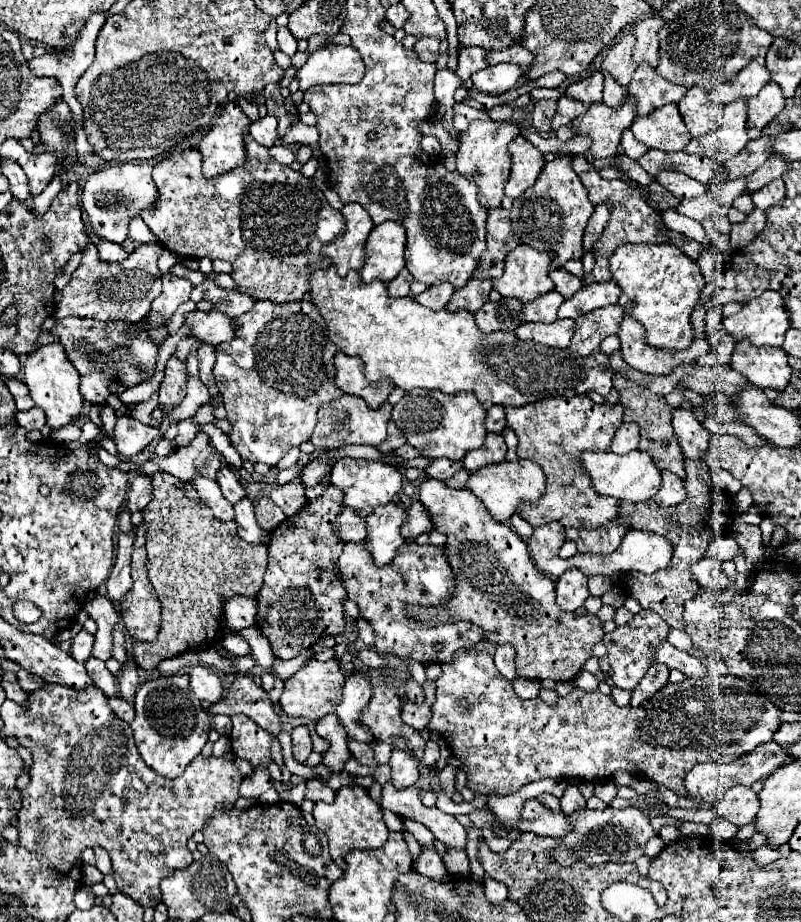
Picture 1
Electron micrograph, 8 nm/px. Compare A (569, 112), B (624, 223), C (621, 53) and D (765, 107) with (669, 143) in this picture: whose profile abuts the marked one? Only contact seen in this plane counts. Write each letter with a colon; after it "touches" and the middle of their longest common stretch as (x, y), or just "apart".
A: apart
B: apart
C: apart
D: apart

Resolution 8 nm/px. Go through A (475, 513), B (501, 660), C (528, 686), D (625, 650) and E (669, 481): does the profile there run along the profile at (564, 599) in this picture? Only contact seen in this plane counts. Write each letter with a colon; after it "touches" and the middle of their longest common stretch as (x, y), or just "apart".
A: touches (557, 603)
B: apart
C: apart
D: apart
E: apart

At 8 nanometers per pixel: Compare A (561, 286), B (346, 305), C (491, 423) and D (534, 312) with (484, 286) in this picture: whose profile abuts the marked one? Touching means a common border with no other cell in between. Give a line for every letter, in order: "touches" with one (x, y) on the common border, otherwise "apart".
A: apart
B: touches (458, 310)
C: apart
D: apart

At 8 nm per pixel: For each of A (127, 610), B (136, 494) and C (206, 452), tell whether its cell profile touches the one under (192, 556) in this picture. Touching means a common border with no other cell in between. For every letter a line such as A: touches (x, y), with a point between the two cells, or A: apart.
A: touches (153, 588)
B: touches (151, 495)
C: touches (176, 477)

